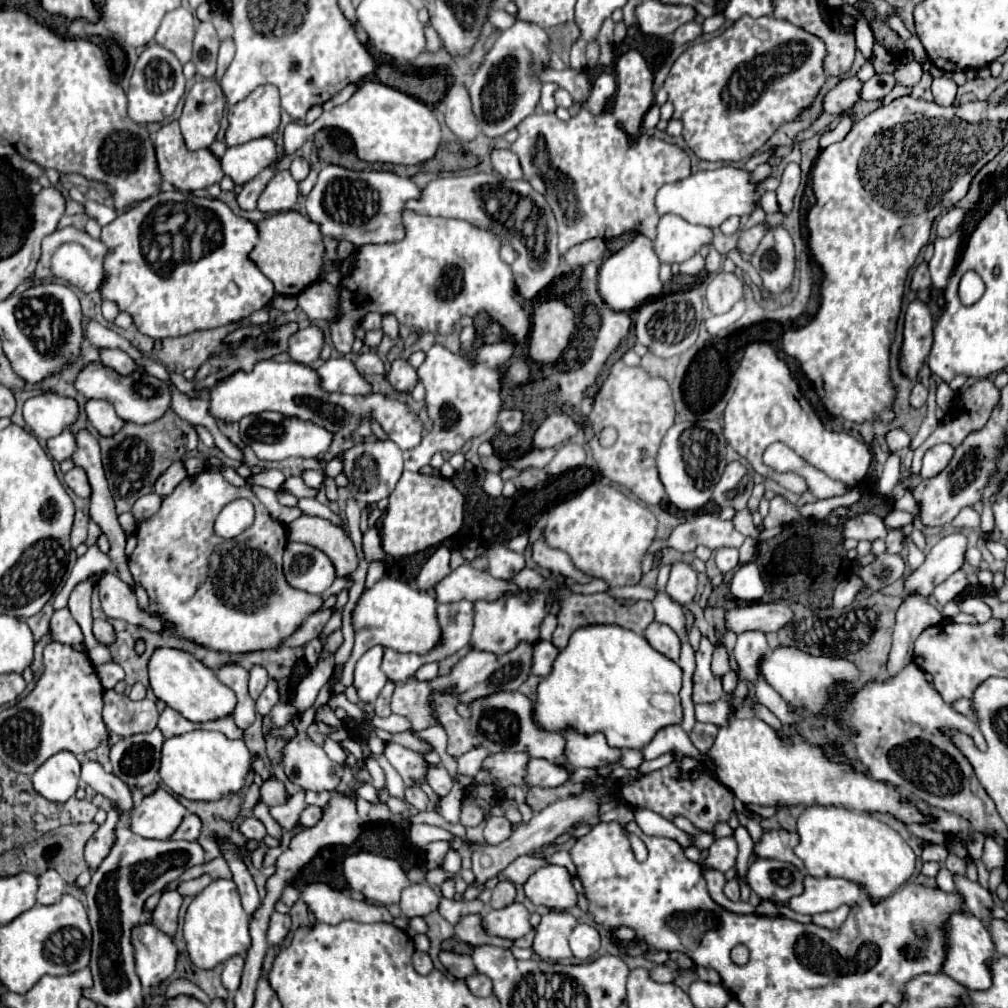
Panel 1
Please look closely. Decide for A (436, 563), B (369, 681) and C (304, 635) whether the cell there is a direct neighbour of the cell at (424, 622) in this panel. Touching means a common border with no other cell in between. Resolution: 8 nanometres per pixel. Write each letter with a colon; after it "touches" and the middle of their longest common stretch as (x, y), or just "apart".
A: touches (420, 589)
B: touches (360, 657)
C: apart

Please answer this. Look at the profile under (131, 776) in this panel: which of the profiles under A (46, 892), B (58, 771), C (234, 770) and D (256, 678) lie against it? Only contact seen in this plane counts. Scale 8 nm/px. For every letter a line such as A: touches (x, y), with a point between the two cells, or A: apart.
A: apart
B: apart
C: touches (160, 759)
D: apart

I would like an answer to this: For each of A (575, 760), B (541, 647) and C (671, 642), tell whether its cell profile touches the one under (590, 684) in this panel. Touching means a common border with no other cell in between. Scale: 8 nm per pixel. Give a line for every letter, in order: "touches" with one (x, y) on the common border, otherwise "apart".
A: touches (594, 733)
B: touches (552, 665)
C: touches (658, 651)

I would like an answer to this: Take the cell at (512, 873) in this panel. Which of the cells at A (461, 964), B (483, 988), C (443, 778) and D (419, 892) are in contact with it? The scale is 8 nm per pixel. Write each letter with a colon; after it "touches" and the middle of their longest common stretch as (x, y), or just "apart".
A: apart
B: apart
C: apart
D: apart

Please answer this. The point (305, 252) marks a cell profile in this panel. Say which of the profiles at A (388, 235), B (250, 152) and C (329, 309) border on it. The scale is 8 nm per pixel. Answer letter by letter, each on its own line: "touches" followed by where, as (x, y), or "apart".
A: touches (314, 223)
B: apart
C: touches (306, 287)

